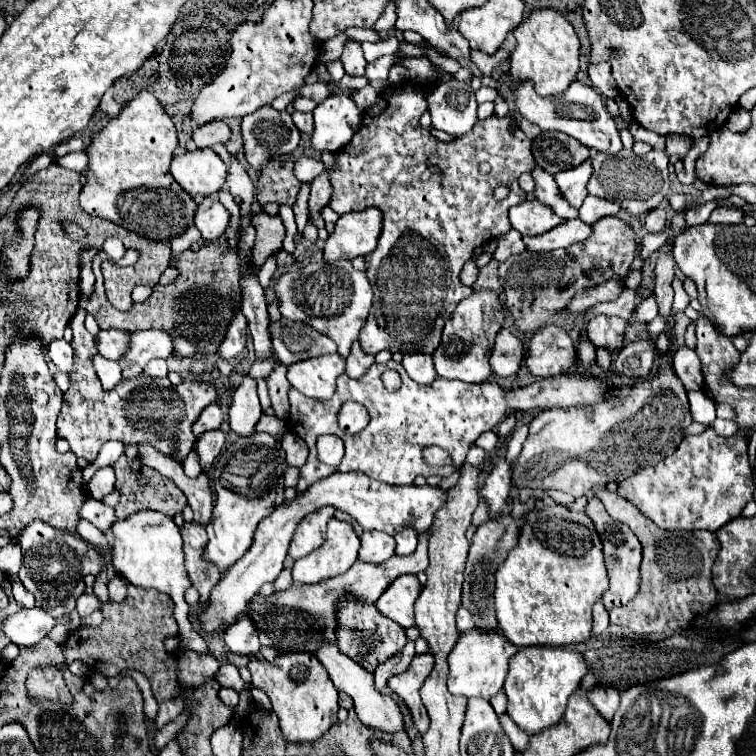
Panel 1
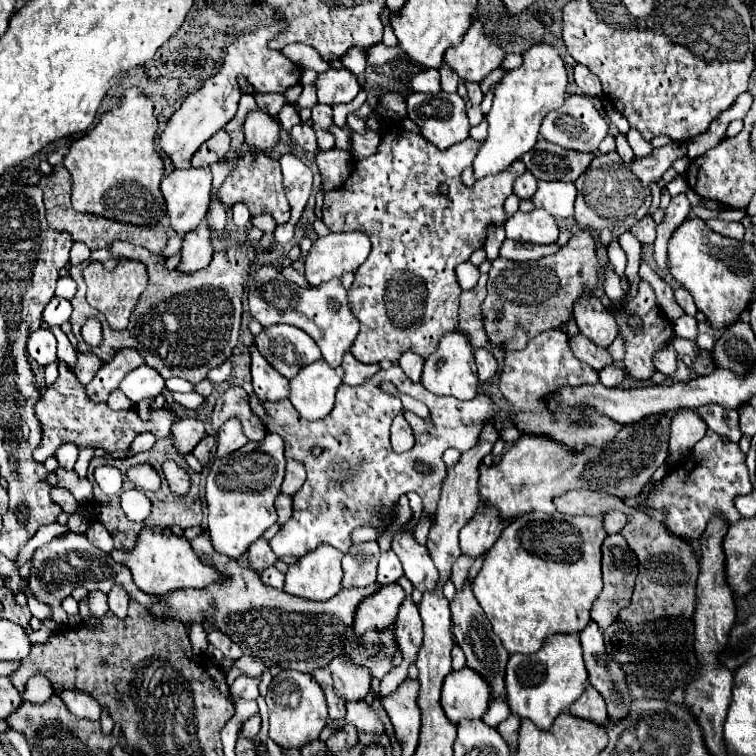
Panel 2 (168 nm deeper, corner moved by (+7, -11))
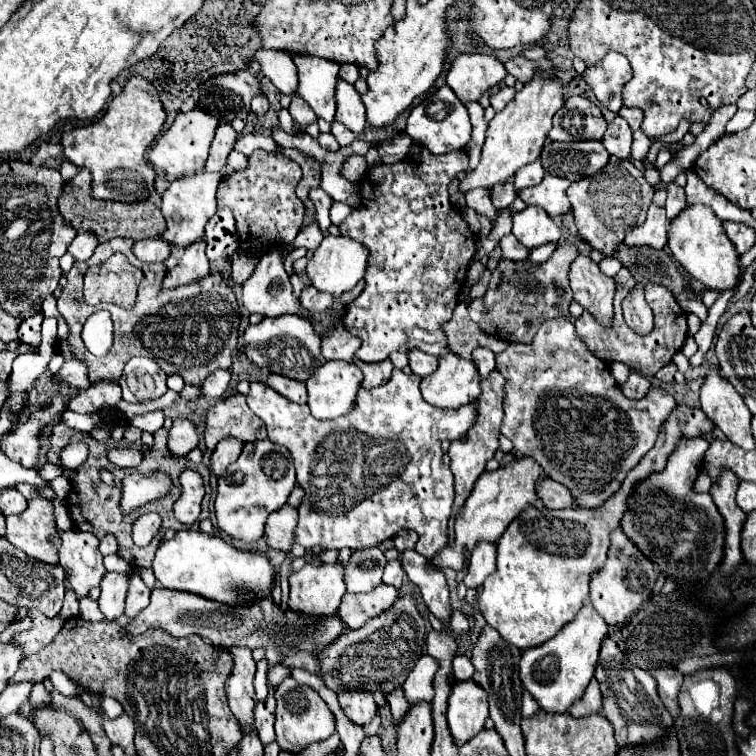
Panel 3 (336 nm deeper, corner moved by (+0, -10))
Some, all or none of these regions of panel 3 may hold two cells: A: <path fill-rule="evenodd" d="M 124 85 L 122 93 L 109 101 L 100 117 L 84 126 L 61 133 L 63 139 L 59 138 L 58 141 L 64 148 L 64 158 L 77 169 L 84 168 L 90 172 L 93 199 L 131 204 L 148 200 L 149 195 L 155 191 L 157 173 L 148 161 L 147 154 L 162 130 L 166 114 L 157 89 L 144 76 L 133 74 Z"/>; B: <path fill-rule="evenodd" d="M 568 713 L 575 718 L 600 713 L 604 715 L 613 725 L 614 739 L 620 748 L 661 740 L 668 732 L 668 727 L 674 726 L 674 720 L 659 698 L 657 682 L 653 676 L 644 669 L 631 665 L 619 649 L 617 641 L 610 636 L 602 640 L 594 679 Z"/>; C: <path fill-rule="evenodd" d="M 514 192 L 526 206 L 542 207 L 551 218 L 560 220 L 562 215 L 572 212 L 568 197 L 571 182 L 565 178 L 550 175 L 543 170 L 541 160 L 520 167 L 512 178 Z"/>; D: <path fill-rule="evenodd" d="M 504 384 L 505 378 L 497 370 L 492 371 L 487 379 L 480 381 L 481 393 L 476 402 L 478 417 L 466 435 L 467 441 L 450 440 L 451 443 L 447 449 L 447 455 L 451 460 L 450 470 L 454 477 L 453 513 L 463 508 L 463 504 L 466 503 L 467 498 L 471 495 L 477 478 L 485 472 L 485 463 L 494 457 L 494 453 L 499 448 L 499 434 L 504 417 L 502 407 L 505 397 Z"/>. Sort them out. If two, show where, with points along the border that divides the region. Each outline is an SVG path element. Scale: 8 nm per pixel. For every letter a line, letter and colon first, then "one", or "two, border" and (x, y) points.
A: one
B: two, border (594, 679), (598, 683), (601, 694), (601, 712)
C: two, border (546, 173), (537, 184), (525, 187), (518, 194)
D: one

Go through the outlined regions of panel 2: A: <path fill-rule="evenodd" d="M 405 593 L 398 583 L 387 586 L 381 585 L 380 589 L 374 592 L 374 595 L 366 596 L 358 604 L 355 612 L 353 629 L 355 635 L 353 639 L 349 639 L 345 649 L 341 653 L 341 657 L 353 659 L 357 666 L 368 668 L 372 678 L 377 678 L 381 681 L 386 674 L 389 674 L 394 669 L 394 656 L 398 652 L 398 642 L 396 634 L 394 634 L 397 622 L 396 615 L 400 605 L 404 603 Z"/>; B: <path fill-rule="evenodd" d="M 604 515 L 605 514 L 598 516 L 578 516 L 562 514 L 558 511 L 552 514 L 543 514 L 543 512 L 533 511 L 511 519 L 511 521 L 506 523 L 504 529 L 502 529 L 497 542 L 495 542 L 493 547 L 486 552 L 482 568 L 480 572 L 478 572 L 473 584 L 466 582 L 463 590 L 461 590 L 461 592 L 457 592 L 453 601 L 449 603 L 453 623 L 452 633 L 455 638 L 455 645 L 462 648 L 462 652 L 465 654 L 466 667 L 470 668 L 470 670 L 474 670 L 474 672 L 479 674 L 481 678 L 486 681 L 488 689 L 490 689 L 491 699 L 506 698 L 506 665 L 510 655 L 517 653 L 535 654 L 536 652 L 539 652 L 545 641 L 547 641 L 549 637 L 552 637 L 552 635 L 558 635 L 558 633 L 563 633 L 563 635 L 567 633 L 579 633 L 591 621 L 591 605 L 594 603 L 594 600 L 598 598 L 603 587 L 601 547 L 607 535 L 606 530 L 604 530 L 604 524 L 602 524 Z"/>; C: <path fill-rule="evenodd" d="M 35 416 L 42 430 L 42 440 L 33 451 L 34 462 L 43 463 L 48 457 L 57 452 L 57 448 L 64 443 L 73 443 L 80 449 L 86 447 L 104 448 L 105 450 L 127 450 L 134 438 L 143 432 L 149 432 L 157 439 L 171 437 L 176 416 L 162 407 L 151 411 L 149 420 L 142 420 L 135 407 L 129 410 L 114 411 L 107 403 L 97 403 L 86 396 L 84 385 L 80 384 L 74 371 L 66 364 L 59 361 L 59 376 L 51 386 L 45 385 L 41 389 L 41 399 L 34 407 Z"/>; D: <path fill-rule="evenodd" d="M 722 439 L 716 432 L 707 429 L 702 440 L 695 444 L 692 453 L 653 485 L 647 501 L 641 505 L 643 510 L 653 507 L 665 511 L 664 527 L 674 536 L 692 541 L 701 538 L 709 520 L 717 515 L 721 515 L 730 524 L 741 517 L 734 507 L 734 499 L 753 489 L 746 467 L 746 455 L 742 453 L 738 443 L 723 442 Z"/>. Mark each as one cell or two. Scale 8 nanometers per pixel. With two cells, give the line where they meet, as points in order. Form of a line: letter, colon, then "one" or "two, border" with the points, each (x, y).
A: two, border (393, 625), (381, 630), (366, 630), (360, 635), (355, 635)
B: two, border (472, 584), (470, 587), (473, 595), (489, 621), (491, 630), (511, 654)
C: one
D: one

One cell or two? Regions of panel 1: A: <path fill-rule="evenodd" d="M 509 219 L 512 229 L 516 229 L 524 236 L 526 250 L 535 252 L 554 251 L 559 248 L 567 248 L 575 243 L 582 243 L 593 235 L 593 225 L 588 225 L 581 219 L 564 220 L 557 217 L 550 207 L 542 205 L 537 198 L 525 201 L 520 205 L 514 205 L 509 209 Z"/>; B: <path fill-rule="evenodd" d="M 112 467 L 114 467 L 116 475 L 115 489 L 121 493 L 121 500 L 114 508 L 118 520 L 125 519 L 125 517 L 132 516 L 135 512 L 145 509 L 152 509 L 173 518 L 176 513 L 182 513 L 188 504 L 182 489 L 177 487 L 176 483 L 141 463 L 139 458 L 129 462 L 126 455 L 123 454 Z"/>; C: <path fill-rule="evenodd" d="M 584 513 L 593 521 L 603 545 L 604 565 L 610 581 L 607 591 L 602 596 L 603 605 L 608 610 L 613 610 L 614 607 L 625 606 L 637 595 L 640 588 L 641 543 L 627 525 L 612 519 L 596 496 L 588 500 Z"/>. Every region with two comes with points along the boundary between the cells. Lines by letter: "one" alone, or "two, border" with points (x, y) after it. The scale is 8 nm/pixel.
A: two, border (564, 221), (540, 235), (524, 236)
B: one
C: one

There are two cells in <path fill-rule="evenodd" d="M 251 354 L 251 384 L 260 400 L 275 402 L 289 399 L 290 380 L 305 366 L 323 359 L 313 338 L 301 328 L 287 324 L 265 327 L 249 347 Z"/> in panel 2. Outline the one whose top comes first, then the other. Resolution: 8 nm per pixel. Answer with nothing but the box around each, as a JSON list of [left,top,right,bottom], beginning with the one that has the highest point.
[[253,324,323,381],[249,345,290,402]]

